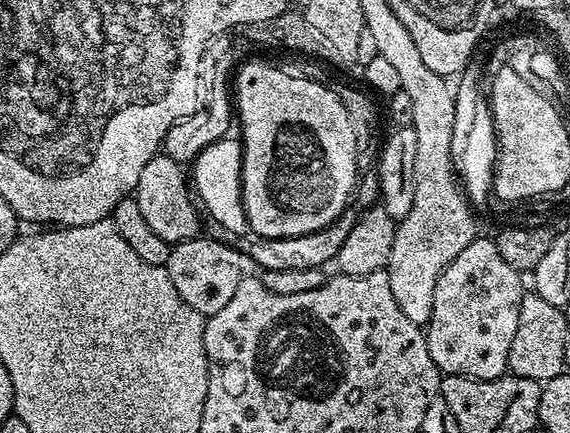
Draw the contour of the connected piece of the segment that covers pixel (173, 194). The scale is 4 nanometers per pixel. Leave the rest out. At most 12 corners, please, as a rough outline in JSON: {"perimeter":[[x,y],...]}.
{"perimeter":[[155,155],[133,192],[172,245],[198,239],[201,211],[184,168]]}

